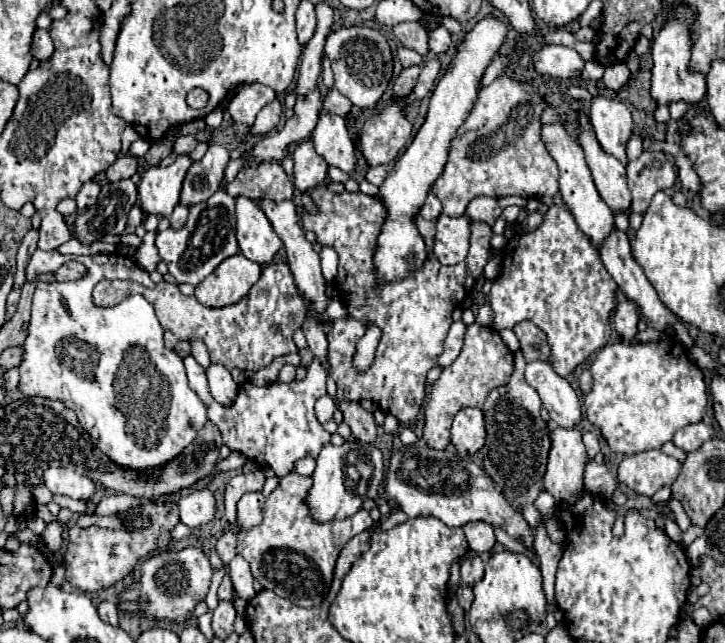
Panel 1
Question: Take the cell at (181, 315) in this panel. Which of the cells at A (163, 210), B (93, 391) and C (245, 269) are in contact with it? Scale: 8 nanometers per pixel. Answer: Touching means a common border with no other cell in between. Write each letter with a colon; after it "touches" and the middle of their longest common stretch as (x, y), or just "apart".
A: apart
B: touches (128, 296)
C: touches (234, 301)

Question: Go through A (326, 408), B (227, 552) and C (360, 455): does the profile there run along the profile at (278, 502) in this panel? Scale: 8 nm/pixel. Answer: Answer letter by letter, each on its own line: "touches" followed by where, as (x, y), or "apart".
A: apart
B: touches (236, 543)
C: touches (310, 513)

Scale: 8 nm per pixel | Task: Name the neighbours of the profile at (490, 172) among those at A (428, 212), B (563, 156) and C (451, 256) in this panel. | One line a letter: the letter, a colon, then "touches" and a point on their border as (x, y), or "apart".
A: touches (438, 200)
B: touches (548, 149)
C: touches (453, 216)

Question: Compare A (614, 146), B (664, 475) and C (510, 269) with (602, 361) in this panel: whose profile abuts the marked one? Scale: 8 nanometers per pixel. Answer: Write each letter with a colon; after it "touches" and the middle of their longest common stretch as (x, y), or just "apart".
A: apart
B: touches (642, 451)
C: touches (600, 349)

